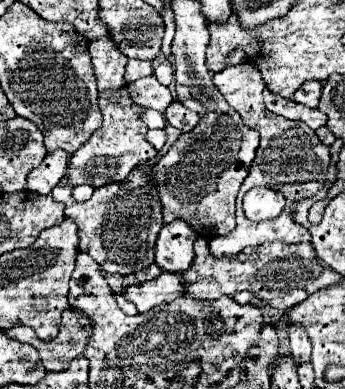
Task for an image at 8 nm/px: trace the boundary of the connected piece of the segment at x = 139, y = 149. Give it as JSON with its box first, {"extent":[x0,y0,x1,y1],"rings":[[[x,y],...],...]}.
{"extent":[63,38,157,188],"rings":[[[99,38],[89,42],[89,54],[97,78],[97,88],[99,88],[99,110],[103,114],[103,124],[101,128],[69,158],[69,168],[63,176],[63,186],[79,186],[79,184],[89,184],[93,188],[111,184],[111,182],[121,182],[129,176],[129,172],[139,166],[147,164],[149,158],[153,158],[157,152],[155,148],[145,140],[147,126],[141,120],[143,108],[139,108],[129,92],[127,92],[127,82],[123,80],[125,74],[125,64],[127,56],[123,56],[115,44],[109,38]]]}

